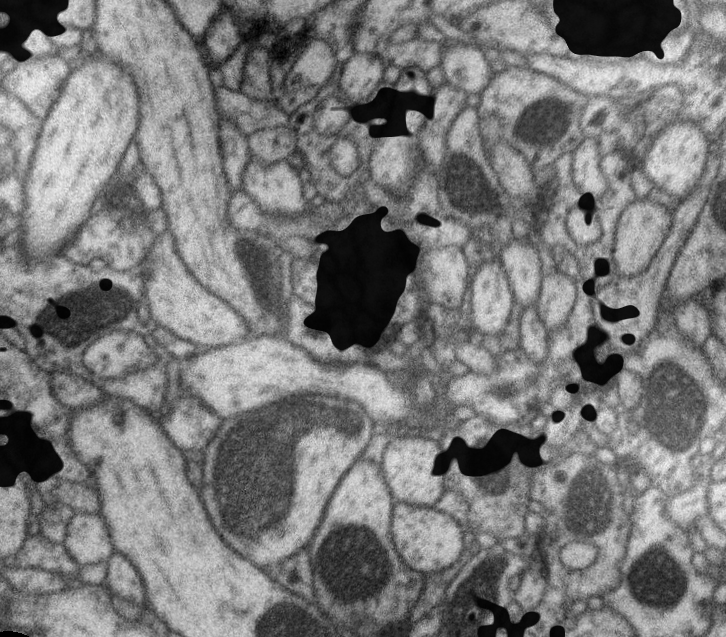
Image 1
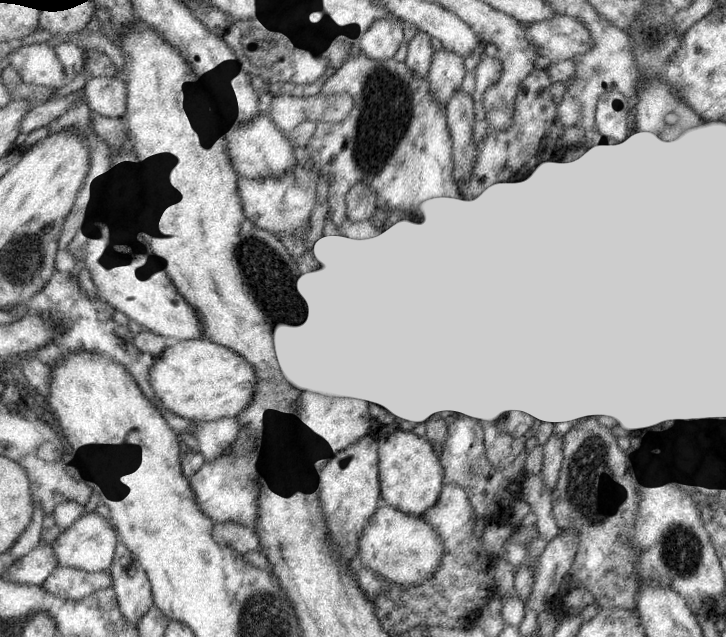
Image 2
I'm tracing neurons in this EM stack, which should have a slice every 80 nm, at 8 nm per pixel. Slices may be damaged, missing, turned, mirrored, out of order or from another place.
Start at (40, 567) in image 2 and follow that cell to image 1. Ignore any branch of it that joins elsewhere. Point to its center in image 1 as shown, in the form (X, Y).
(36, 551)

